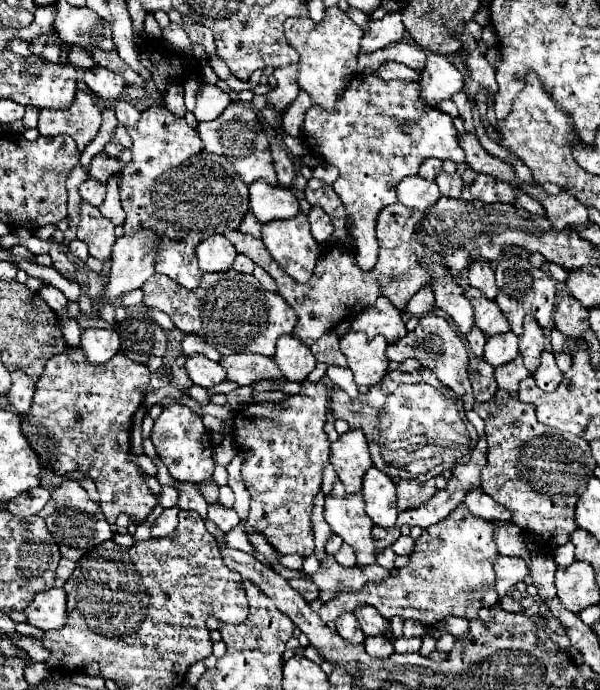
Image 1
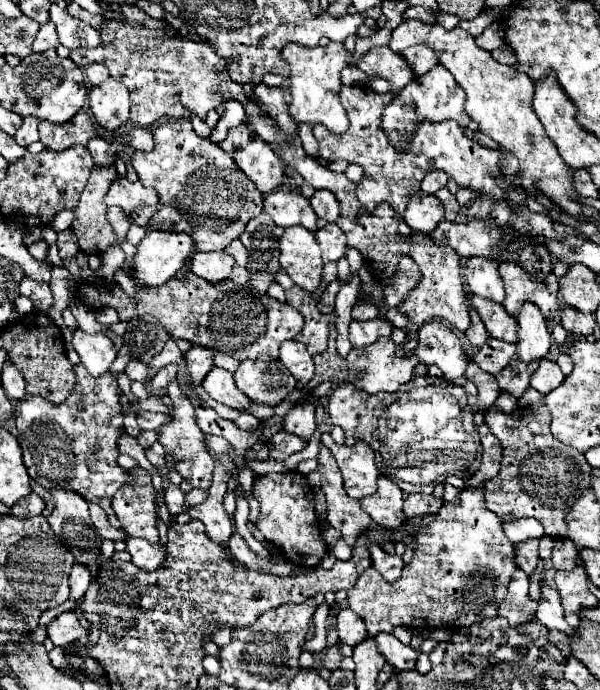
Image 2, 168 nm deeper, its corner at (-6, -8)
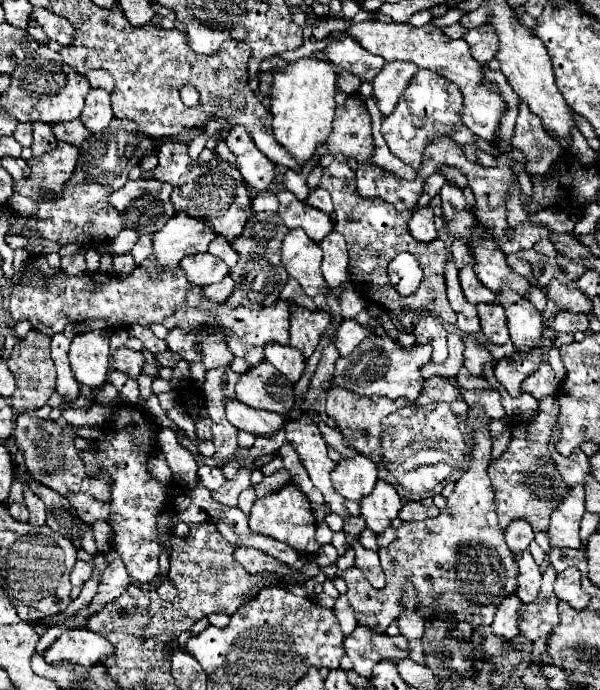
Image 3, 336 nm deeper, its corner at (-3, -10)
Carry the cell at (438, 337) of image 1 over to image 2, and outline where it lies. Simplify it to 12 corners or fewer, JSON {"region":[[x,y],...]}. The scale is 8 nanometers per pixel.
{"region":[[441,322],[417,330],[415,356],[449,382],[465,374],[459,336]]}

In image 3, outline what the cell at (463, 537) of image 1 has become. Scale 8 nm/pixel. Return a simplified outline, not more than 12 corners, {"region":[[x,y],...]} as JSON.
{"region":[[468,412],[472,464],[446,508],[380,548],[386,586],[344,572],[362,626],[404,612],[472,628],[516,592],[496,520],[488,416]]}

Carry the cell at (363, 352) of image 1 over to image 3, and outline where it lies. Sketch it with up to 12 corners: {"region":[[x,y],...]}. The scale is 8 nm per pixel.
{"region":[[374,334],[336,360],[332,382],[360,396],[422,390],[432,348]]}

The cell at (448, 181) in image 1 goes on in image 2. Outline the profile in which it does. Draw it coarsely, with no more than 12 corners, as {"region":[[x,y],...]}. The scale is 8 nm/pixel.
{"region":[[447,188],[435,196],[443,202],[445,220],[453,222],[459,214],[459,204]]}

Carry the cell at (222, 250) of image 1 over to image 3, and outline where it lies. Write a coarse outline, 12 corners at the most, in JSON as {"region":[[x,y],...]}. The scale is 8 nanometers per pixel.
{"region":[[212,254],[186,256],[180,264],[196,286],[220,282],[228,266]]}

